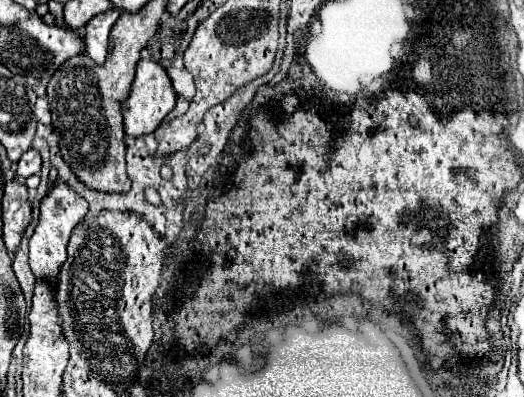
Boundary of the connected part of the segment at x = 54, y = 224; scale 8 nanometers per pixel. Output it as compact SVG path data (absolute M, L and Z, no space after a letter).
M55 180L53 188L43 196L41 200L41 216L39 224L29 240L29 264L35 274L35 278L57 282L57 274L61 264L67 258L67 242L71 236L71 230L77 226L77 222L87 214L87 202L81 198L73 188L69 188L67 182Z

